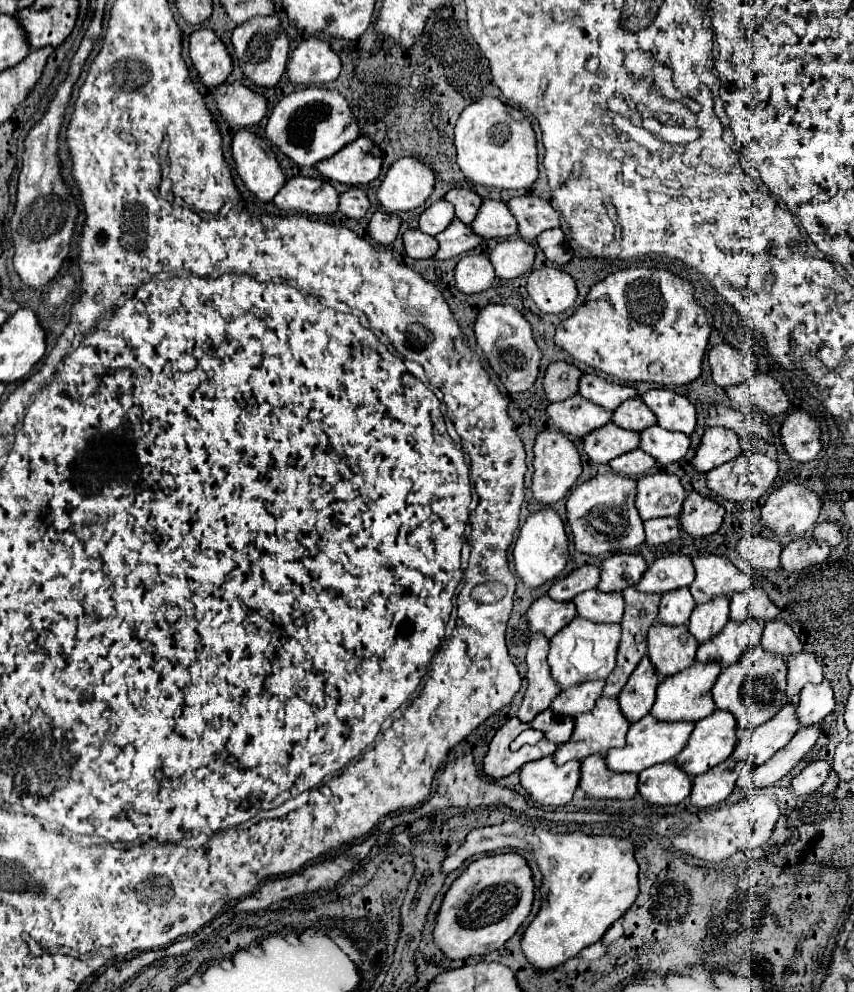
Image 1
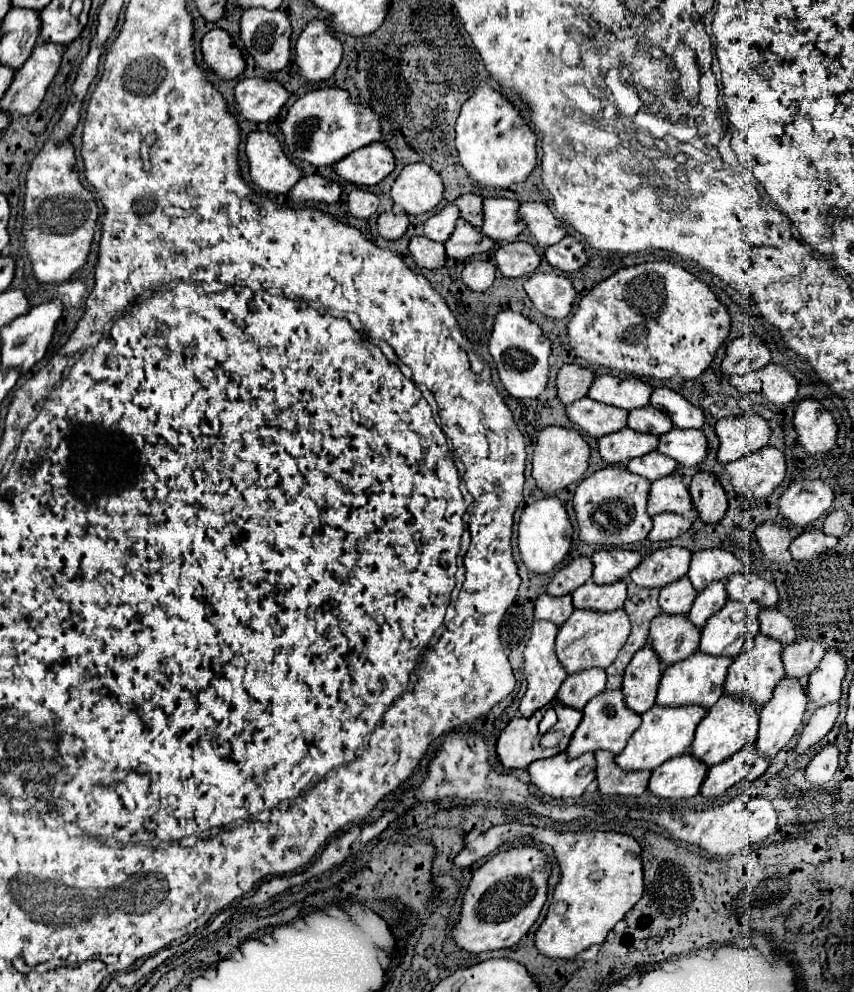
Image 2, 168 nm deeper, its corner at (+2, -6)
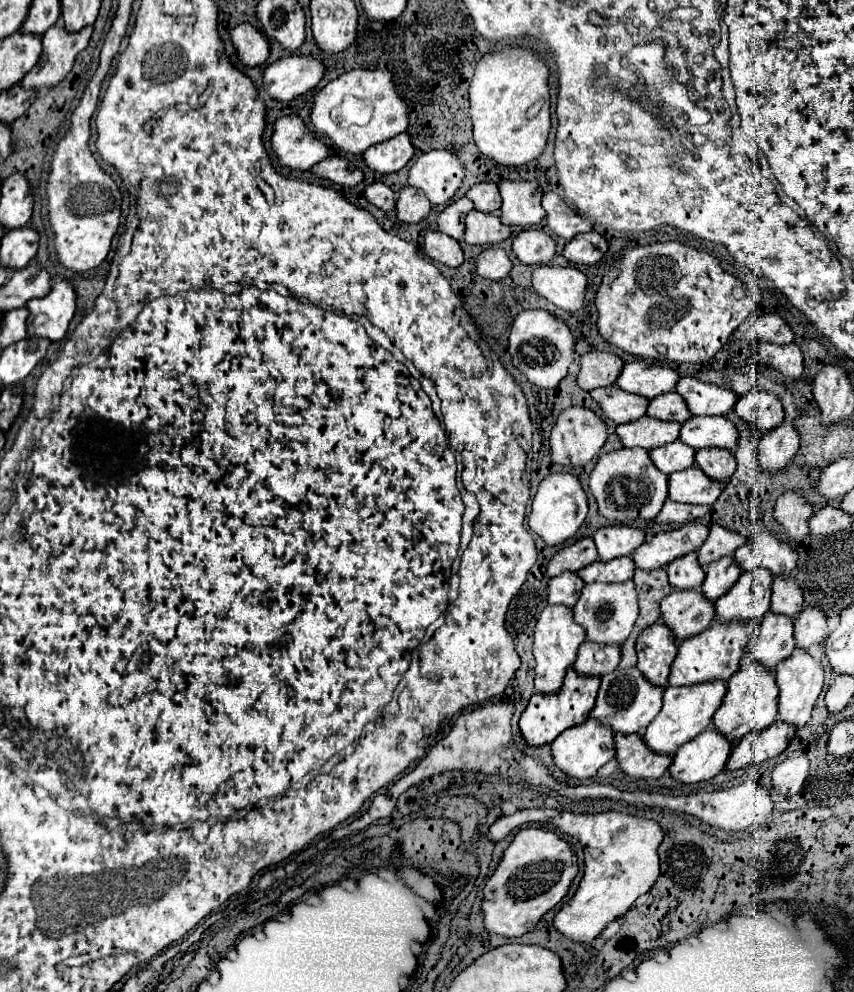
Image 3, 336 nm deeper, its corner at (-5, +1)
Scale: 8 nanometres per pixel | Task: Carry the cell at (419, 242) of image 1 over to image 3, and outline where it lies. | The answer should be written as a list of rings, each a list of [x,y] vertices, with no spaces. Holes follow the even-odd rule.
[[[427,232],[425,252],[431,260],[437,260],[449,268],[463,264],[463,250],[459,242],[443,232]]]

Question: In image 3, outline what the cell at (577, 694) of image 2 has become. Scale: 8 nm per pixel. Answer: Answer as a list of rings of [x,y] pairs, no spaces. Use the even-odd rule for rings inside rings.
[[[585,640],[579,646],[577,660],[575,660],[573,668],[579,674],[605,676],[617,668],[619,658],[621,658],[621,646],[619,644],[593,644],[593,642]]]

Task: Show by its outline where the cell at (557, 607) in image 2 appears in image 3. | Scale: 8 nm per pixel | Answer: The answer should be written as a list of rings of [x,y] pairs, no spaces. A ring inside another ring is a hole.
[[[563,572],[549,580],[549,604],[575,606],[579,592],[583,588],[583,580],[575,572]]]

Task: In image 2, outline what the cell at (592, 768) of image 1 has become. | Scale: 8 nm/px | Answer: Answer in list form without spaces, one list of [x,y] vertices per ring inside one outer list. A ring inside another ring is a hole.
[[[596,751],[596,781],[602,795],[638,797],[648,787],[650,771],[622,771],[608,751]]]

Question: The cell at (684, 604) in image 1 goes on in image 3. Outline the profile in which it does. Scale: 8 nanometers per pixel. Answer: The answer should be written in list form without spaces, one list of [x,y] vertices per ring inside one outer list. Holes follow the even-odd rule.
[[[689,552],[689,556],[681,556],[667,564],[669,584],[675,590],[699,590],[705,580],[705,572],[697,560],[697,552]]]

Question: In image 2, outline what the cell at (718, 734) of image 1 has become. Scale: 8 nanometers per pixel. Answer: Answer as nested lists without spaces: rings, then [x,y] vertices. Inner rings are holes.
[[[728,695],[720,697],[720,703],[712,707],[712,711],[706,713],[706,717],[700,721],[694,743],[690,745],[690,755],[698,761],[702,761],[706,767],[718,765],[720,761],[726,761],[730,755],[740,751],[746,743],[756,739],[758,731],[758,711],[752,707],[752,703],[736,703],[736,699],[728,699]]]

